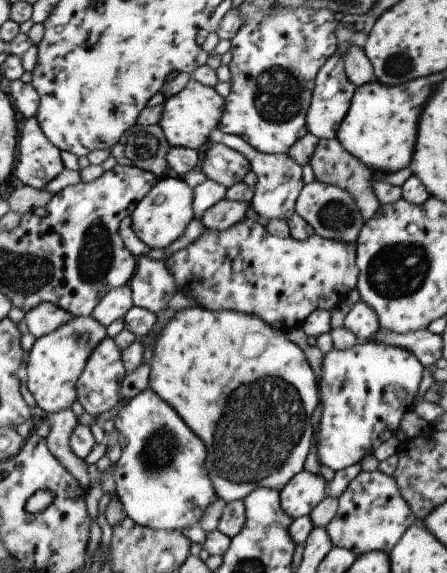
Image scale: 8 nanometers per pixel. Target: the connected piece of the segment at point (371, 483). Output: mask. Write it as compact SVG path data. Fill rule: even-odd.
M377 469L358 472L337 500L336 513L324 528L334 547L347 549L355 556L374 550L388 554L406 528L416 520L409 505L399 494L393 477Z

